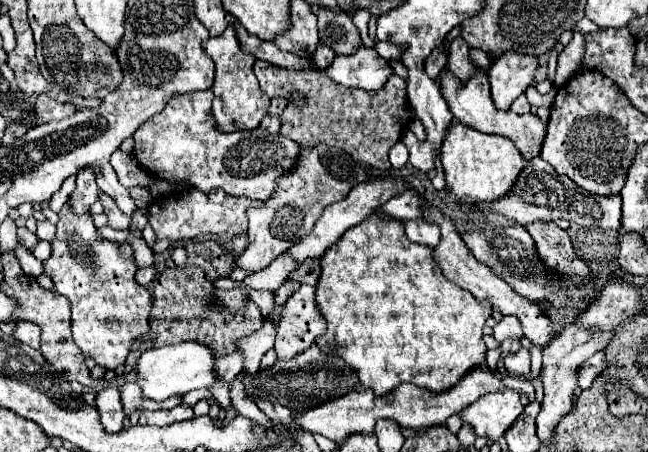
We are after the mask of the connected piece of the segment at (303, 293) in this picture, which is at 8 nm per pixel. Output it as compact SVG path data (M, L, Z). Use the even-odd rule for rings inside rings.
M302 284L286 300L274 346L278 360L290 360L296 354L302 354L316 342L316 338L326 334L326 322L318 316L314 290L316 288Z

